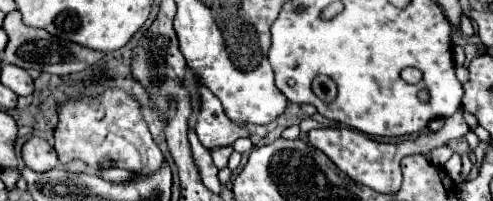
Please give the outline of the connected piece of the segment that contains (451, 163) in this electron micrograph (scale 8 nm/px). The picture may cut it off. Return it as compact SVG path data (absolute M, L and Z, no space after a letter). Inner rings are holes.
M454 154L444 165L444 170L452 176L456 184L460 184L460 172L462 172L462 161L458 154Z

